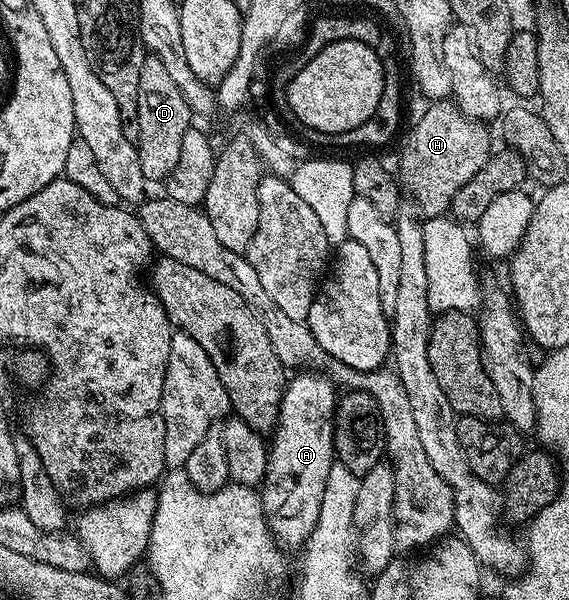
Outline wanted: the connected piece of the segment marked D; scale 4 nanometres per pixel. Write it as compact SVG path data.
M146 55L143 70L139 70L139 138L136 148L139 163L143 168L146 181L163 182L175 170L175 162L179 162L179 154L183 147L183 134L191 127L191 113L187 106L187 98L183 98L183 90L175 84L171 74L167 74L160 56Z

